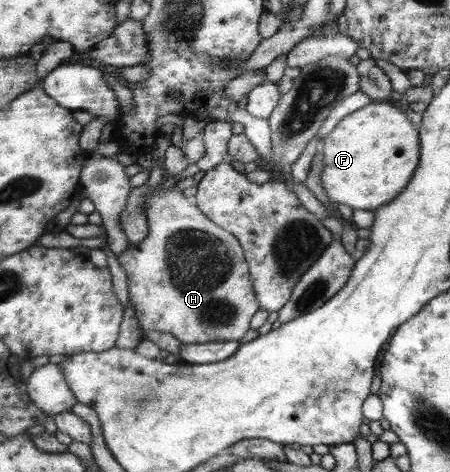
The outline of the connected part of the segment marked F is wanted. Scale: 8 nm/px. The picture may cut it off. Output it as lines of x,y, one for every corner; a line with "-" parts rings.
371,102
341,119
331,133
322,139
321,151
323,170
320,181
330,203
334,206
341,204
351,209
375,211
381,205
389,203
395,195
399,196
403,188
410,184
418,168
421,146
417,139
417,129
404,112
388,102

